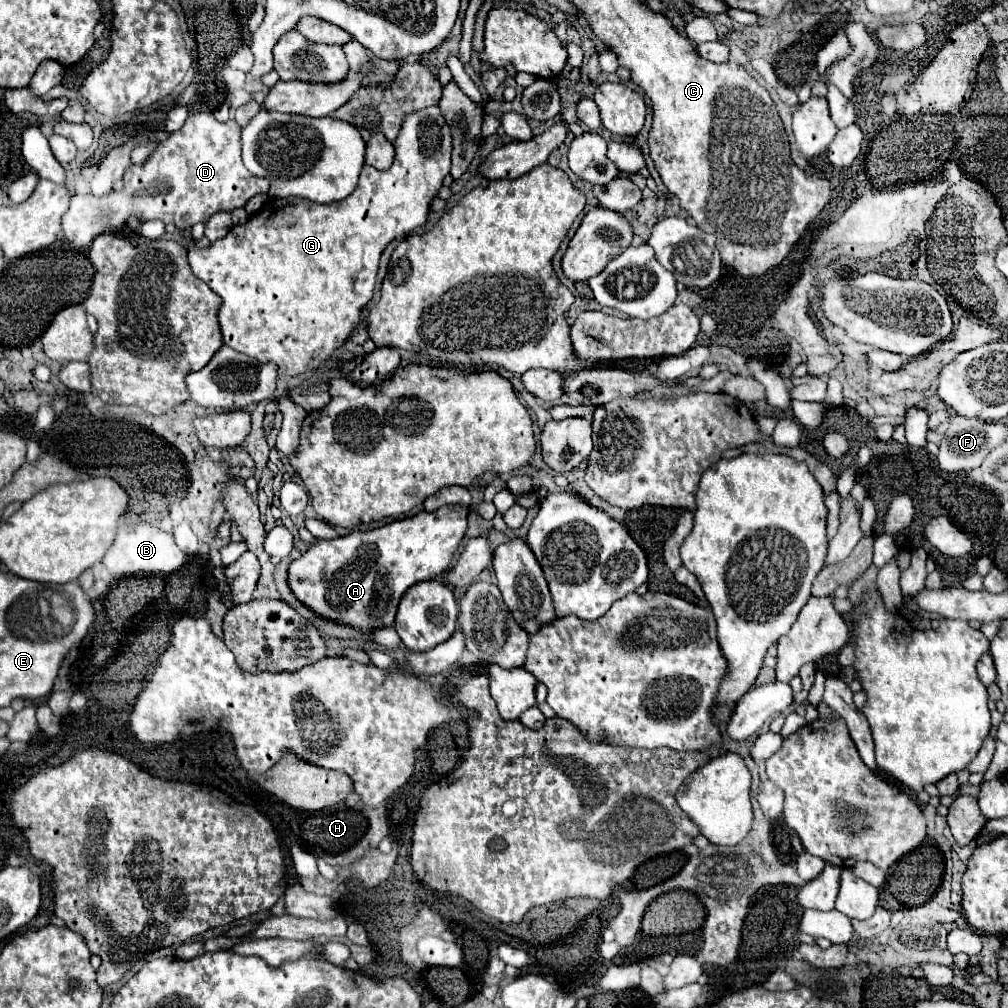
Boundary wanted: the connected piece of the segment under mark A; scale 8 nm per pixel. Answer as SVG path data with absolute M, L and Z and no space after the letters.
M442 506L436 512L420 512L412 518L396 520L374 530L352 530L346 536L332 540L316 540L306 554L292 560L288 566L288 586L298 602L310 608L316 616L346 624L360 630L366 636L394 624L398 602L402 594L422 580L440 580L442 570L448 570L452 556L464 538L468 512L460 506Z

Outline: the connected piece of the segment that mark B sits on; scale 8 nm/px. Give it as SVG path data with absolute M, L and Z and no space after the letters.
M134 522L134 524L122 524L118 528L118 534L106 552L102 564L108 568L112 576L126 576L126 574L138 574L138 572L154 572L154 574L170 574L178 568L182 568L186 562L186 554L174 544L174 538L168 532L158 530L150 522Z

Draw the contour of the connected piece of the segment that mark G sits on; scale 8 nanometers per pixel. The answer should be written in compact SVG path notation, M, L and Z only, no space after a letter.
M430 106L406 114L394 148L396 158L392 168L380 172L364 166L356 190L342 202L318 204L306 202L306 198L270 198L244 226L234 226L224 238L206 248L188 250L188 262L194 276L206 282L222 298L218 318L224 344L260 362L278 364L280 378L318 368L344 344L360 320L362 306L372 300L382 250L394 238L424 226L430 202L442 188L444 176L450 172L452 134L440 108Z

